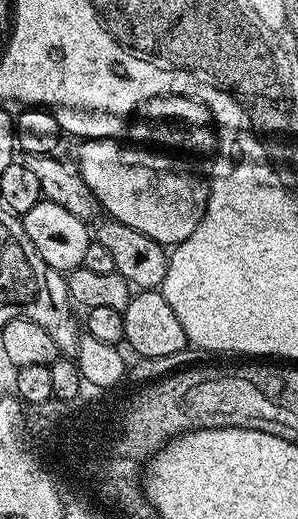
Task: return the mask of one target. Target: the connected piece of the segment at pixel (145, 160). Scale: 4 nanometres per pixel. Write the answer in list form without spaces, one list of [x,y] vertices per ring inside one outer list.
[[[100,137],[97,141],[85,139],[75,156],[77,170],[85,186],[97,196],[98,206],[104,212],[106,209],[110,218],[142,232],[161,246],[175,247],[180,241],[186,241],[205,218],[209,198],[206,178],[180,169],[168,152],[119,142],[112,137]]]

